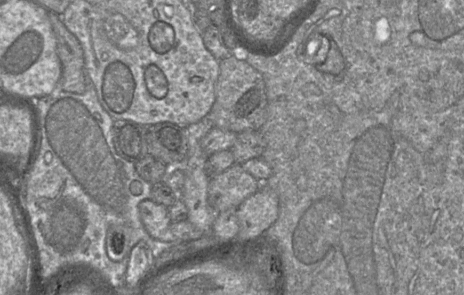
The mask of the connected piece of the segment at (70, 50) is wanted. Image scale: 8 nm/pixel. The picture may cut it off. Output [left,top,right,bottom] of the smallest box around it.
[49,12,87,94]

